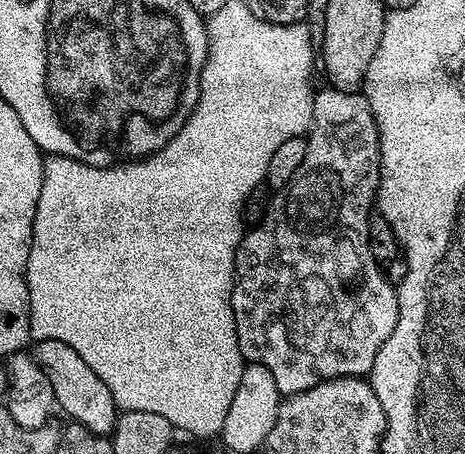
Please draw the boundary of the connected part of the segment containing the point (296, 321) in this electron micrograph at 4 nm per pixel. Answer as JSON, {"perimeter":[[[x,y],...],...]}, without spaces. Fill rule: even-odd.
{"perimeter":[[[327,86],[325,90],[319,90],[314,96],[312,121],[310,130],[305,136],[306,152],[304,161],[300,161],[300,169],[292,173],[292,181],[288,181],[271,194],[266,212],[251,226],[254,227],[251,231],[249,228],[243,234],[234,258],[234,288],[230,304],[236,321],[236,337],[240,345],[240,353],[247,364],[255,363],[268,369],[268,373],[272,373],[272,381],[276,381],[278,390],[283,396],[307,391],[329,379],[369,376],[372,365],[376,361],[376,353],[380,353],[380,345],[388,341],[392,329],[396,329],[398,320],[398,293],[395,284],[393,282],[390,284],[386,280],[386,275],[382,272],[385,270],[372,257],[372,249],[368,245],[370,217],[378,193],[380,174],[378,162],[382,160],[382,154],[378,149],[378,126],[372,117],[370,106],[361,94],[353,91],[338,91],[332,86]]]}

